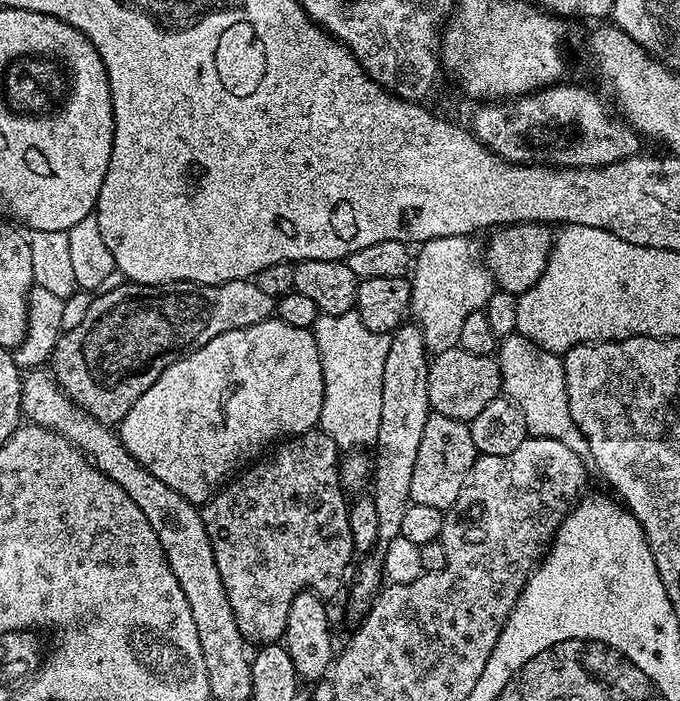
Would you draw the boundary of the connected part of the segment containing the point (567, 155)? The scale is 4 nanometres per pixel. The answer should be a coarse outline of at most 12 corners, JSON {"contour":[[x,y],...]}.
{"contour":[[592,88],[484,102],[470,131],[511,164],[593,168],[642,137]]}

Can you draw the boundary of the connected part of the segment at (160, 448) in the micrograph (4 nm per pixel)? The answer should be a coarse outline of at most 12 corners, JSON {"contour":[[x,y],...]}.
{"contour":[[226,330],[118,425],[203,506],[320,423],[311,331]]}

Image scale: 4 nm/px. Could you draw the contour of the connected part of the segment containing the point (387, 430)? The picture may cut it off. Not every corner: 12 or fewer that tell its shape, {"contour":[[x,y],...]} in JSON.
{"contour":[[421,330],[391,333],[370,495],[400,536],[430,415]]}

